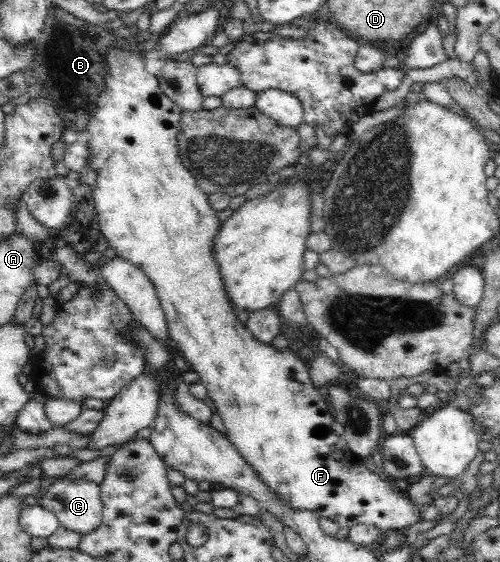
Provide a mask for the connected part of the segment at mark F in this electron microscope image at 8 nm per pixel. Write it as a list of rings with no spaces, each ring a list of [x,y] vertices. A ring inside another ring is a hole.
[[[131,48],[125,50],[111,49],[107,52],[108,64],[107,74],[105,75],[104,89],[101,91],[97,106],[91,114],[85,130],[77,132],[75,138],[81,142],[86,142],[90,152],[90,168],[97,170],[96,184],[93,186],[93,196],[95,202],[95,212],[101,226],[101,232],[117,257],[123,258],[131,262],[134,266],[141,268],[145,275],[149,277],[151,283],[155,285],[157,297],[161,302],[161,307],[165,312],[166,321],[168,324],[168,333],[171,343],[175,344],[175,349],[181,351],[185,356],[185,360],[189,363],[189,369],[199,375],[199,382],[205,385],[208,396],[213,400],[216,406],[217,416],[222,418],[225,425],[225,435],[236,446],[236,449],[241,453],[241,456],[250,463],[250,465],[260,474],[266,486],[276,494],[277,498],[284,500],[289,507],[293,509],[303,509],[307,511],[315,511],[321,518],[329,518],[333,522],[337,522],[339,526],[347,526],[352,529],[356,524],[374,524],[379,530],[398,530],[405,526],[410,526],[416,522],[420,522],[420,506],[406,496],[401,494],[392,483],[387,482],[376,472],[373,472],[365,465],[365,461],[361,460],[348,447],[347,441],[341,435],[337,435],[333,431],[333,417],[329,407],[319,390],[313,385],[309,368],[301,358],[291,349],[279,350],[273,347],[272,343],[265,344],[259,342],[251,332],[245,322],[241,322],[237,316],[237,309],[233,307],[233,303],[229,301],[229,295],[225,291],[225,283],[221,277],[221,267],[217,265],[215,256],[215,242],[219,230],[221,230],[222,222],[215,215],[216,210],[209,204],[208,194],[197,184],[195,177],[187,170],[187,167],[181,162],[179,153],[177,152],[177,141],[175,134],[179,126],[179,116],[181,109],[171,102],[165,93],[159,89],[157,77],[148,71],[145,71],[143,59],[146,56],[144,53],[137,53]]]

